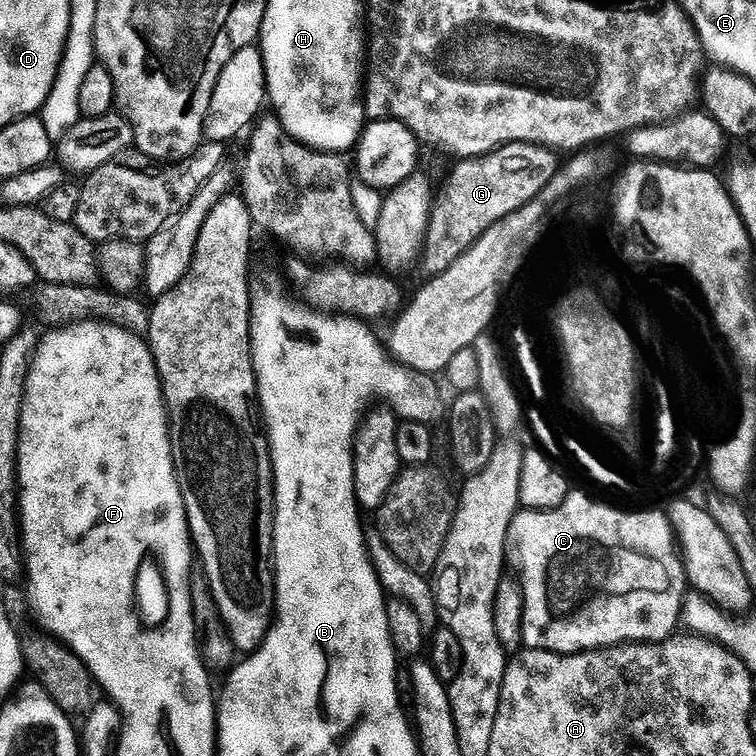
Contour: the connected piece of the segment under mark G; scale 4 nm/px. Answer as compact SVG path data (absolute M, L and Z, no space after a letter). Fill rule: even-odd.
M507 144L504 148L489 152L487 156L461 159L457 163L460 165L453 170L448 185L441 192L439 189L432 206L428 236L424 239L425 248L422 252L422 264L428 267L427 275L429 277L442 275L445 267L451 266L458 261L460 255L474 247L490 226L533 203L543 193L548 183L558 176L556 156L557 153L553 149L541 148L539 144Z

